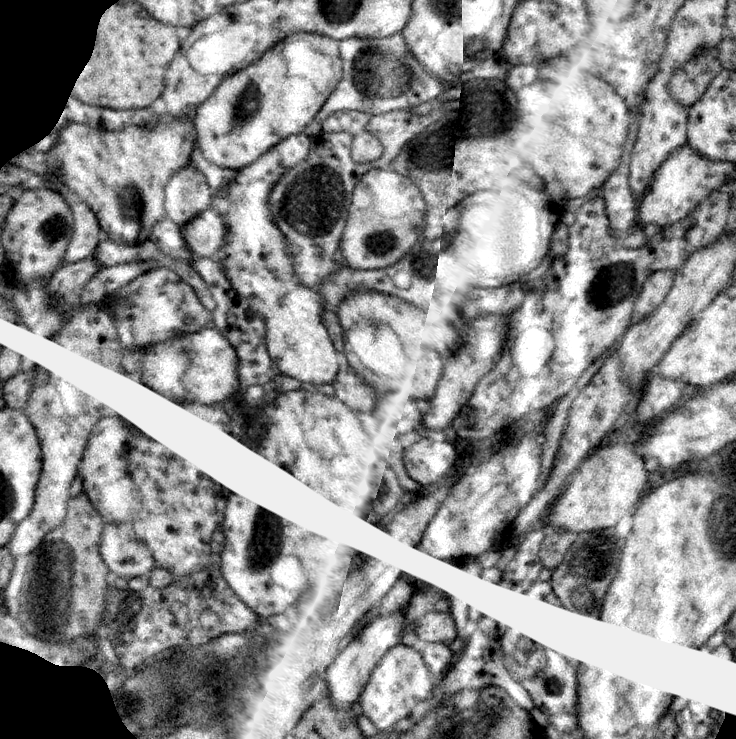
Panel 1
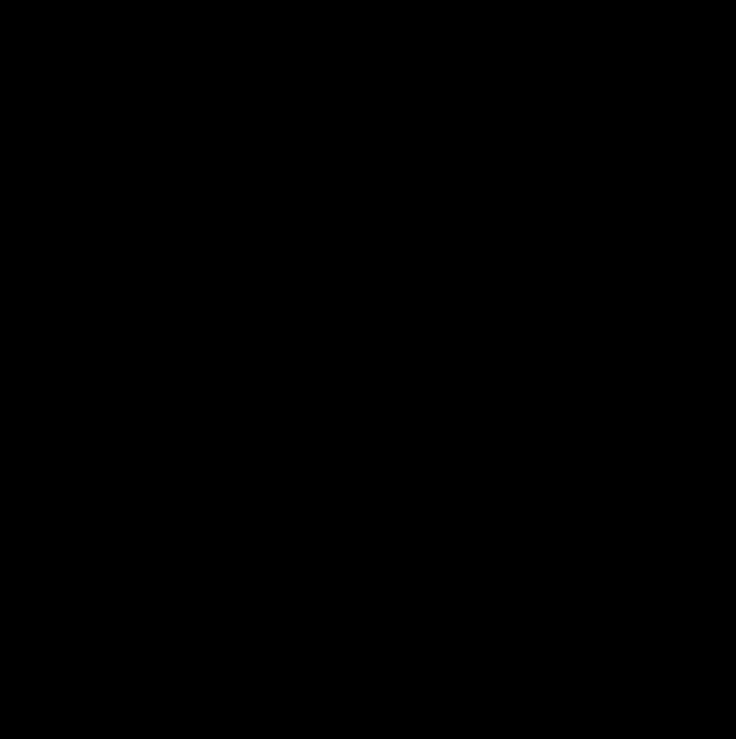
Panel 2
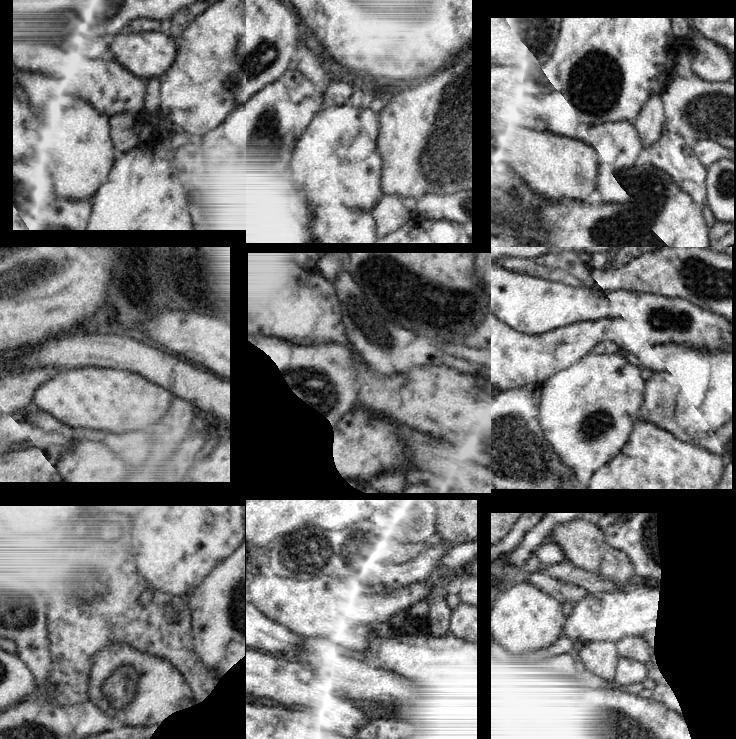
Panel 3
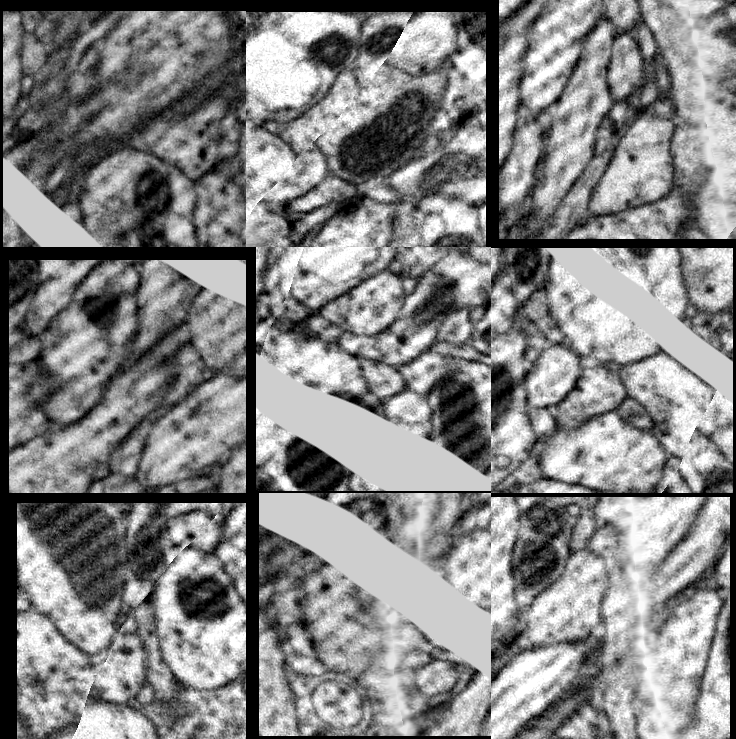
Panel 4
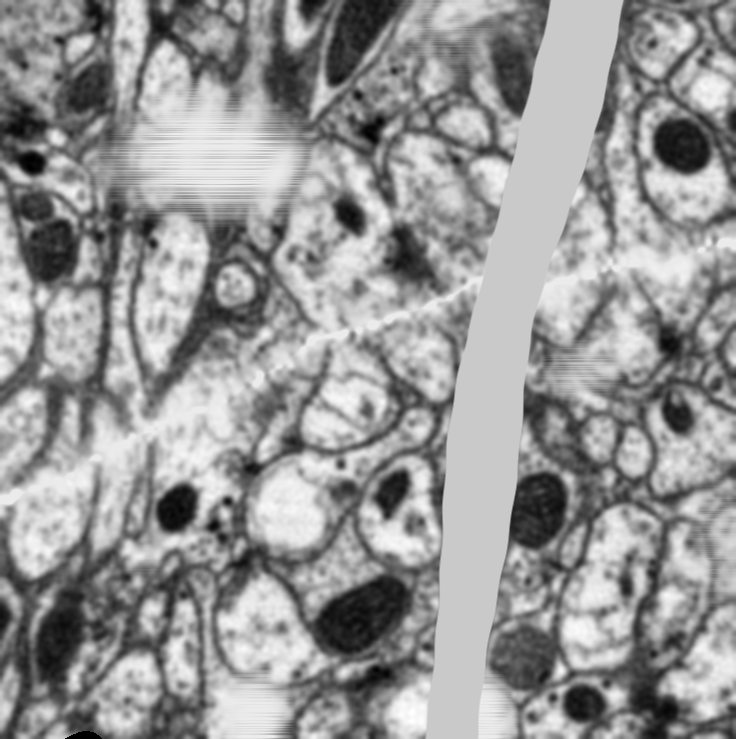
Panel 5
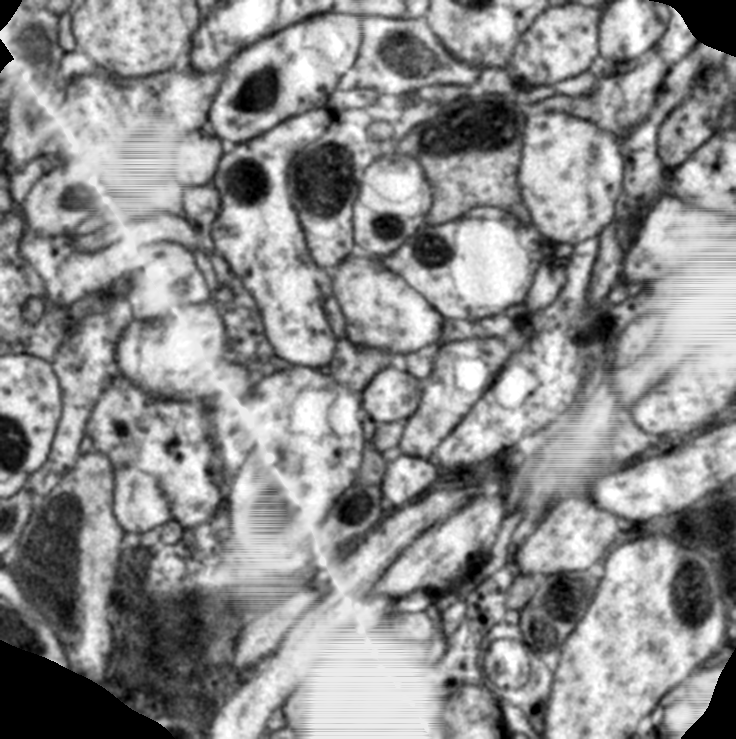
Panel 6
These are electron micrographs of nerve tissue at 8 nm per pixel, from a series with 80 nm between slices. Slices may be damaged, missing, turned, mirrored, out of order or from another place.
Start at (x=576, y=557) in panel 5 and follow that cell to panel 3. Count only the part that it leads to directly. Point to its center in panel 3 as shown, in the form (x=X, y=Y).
(x=613, y=53)

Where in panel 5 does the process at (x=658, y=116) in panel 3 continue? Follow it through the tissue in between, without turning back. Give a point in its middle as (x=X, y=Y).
(x=598, y=437)

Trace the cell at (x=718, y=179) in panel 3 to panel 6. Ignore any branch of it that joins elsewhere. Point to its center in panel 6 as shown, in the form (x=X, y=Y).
(x=55, y=205)

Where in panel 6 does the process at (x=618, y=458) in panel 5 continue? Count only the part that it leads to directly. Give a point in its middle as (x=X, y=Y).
(x=196, y=159)

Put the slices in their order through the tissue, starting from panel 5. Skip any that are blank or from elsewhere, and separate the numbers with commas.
5, 1, 6, 4, 3

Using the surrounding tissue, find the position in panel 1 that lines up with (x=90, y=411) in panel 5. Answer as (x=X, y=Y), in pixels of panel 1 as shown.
(x=632, y=411)

